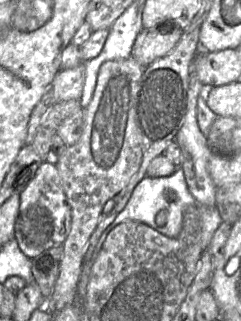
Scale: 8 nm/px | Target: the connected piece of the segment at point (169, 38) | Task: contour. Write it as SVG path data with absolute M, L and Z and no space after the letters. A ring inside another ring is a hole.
M165 25L156 29L142 29L131 51L131 57L147 67L155 59L170 53L179 42L183 30Z

